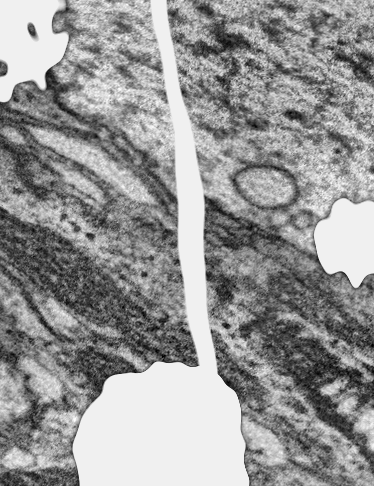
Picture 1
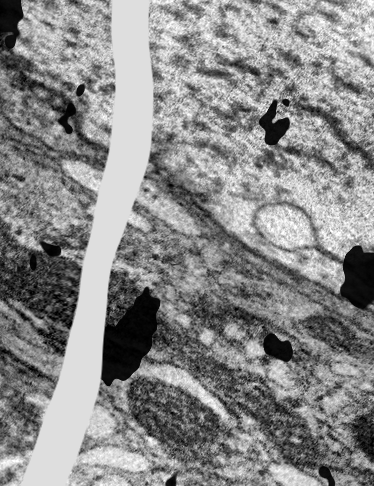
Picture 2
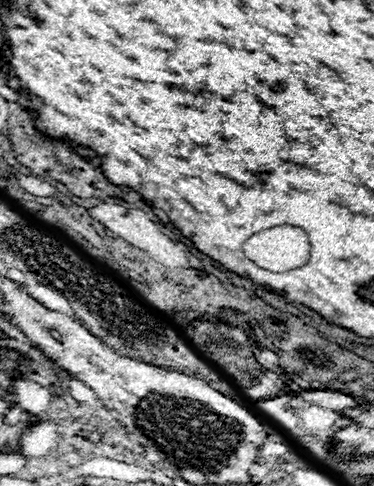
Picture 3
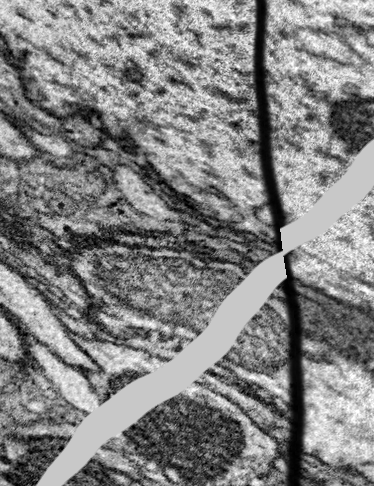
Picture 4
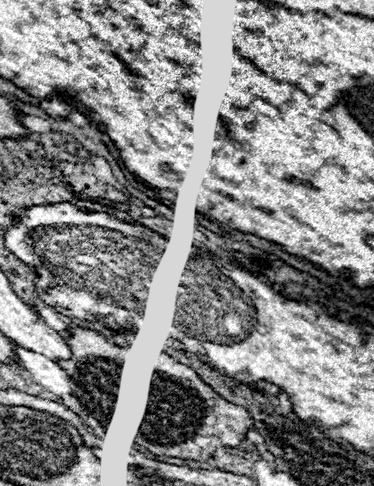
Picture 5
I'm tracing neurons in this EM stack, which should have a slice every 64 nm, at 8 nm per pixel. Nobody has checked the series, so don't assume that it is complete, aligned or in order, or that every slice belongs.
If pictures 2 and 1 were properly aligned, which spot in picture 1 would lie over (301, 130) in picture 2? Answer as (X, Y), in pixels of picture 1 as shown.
(278, 93)

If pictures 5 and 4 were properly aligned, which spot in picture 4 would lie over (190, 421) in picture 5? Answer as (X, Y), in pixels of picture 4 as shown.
(228, 454)

